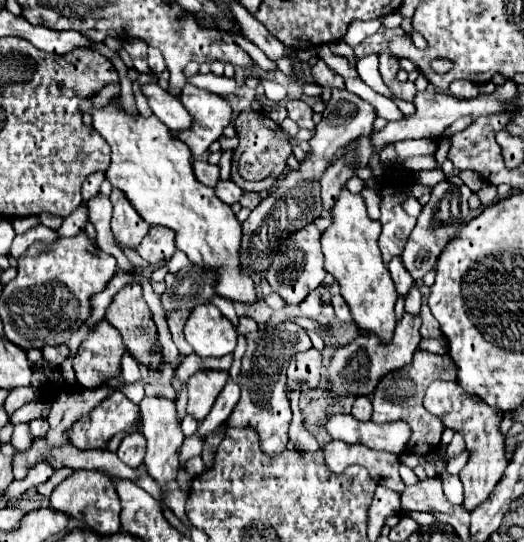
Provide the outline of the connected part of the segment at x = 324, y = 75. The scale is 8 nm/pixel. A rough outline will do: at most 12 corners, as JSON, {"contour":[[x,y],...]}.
{"contour":[[323,60],[312,68],[312,78],[320,86],[344,88],[344,80]]}

